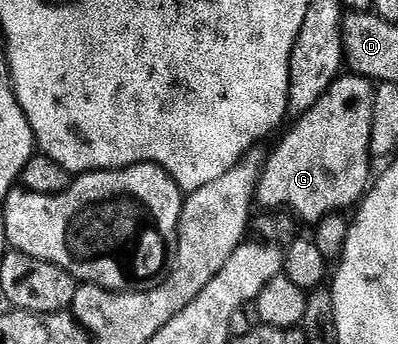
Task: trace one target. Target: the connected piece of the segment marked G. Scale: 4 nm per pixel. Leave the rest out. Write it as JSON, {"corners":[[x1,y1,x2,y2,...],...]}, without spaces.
{"corners":[[337,77,310,111,295,118,292,130,277,143,276,150,267,154,256,185,255,204,264,211,287,211,300,223,324,221,343,209,359,206,373,176,370,131,375,94,376,85,364,77]]}

